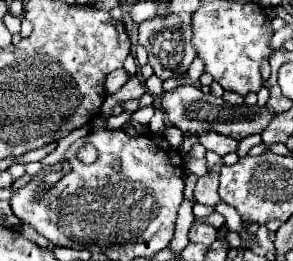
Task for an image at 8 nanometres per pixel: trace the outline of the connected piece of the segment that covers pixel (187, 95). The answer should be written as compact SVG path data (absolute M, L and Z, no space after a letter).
M178 86L172 92L164 94L164 112L168 114L168 124L190 132L200 130L216 130L224 136L232 136L236 140L242 140L250 134L262 134L262 130L268 126L268 122L274 118L274 114L266 106L230 106L222 98L216 98L212 94L200 92L196 86Z

